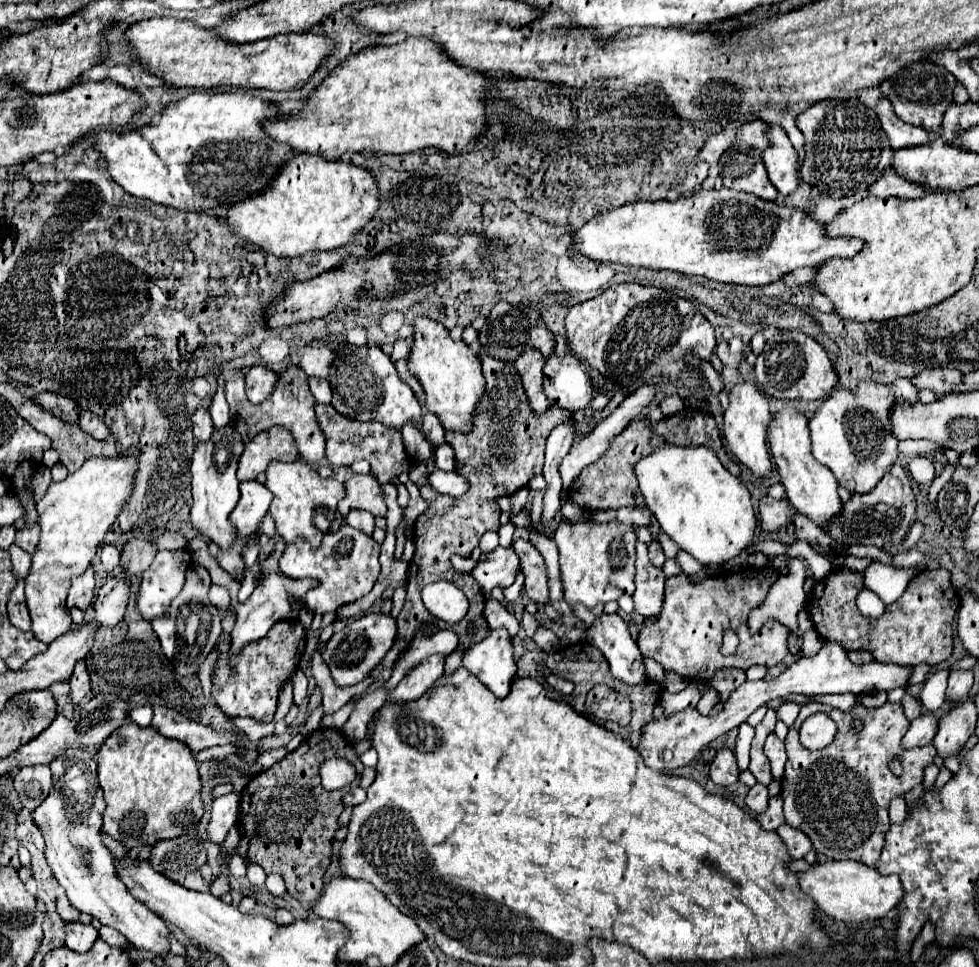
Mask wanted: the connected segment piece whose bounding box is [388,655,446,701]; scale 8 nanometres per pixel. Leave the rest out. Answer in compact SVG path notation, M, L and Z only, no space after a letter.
M430 655L428 659L420 661L416 667L412 667L404 679L396 685L394 691L390 691L390 701L414 701L422 693L426 693L434 681L444 673L444 661L446 655Z

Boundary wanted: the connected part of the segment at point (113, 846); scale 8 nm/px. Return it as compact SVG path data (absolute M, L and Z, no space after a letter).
M103 830L102 831L102 840L104 844L114 853L114 855L118 858L121 858L128 854L129 850L122 845L122 843L112 839L109 835L106 835Z

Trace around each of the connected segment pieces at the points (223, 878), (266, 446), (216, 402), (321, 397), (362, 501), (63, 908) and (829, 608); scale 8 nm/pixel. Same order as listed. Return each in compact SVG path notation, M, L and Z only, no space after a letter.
M220 865L220 877L210 885L210 891L214 893L214 897L222 897L224 893L230 891L230 885L228 885L228 869L224 865Z
M272 427L270 431L258 433L252 437L252 441L246 445L240 463L238 463L238 479L250 481L256 479L258 473L266 471L270 461L296 461L298 449L284 427Z
M218 373L216 379L218 379L218 389L212 397L212 421L214 421L214 427L226 427L228 421L230 421L230 413L228 413L228 403L226 403L226 397L224 397L224 377L222 377L222 373Z
M308 377L308 387L310 387L316 403L324 403L324 405L330 403L330 399L332 399L332 389L330 389L330 383L328 383L326 379Z
M374 473L366 475L350 475L348 481L344 483L346 487L346 499L340 501L340 513L346 521L346 515L350 509L364 509L372 513L374 517L384 517L386 515L386 503L382 499L382 489L380 483L376 481Z
M58 895L58 903L56 903L56 911L58 911L58 915L66 921L66 923L70 923L70 921L80 921L80 923L90 923L92 921L92 917L88 915L88 913L80 913L78 909L74 909L70 903L68 903L68 899L64 897L64 895Z
M848 567L828 573L818 581L812 593L806 597L806 611L816 631L826 641L840 641L844 649L864 649L874 655L878 663L894 663L914 667L918 663L938 665L952 655L952 621L960 607L958 591L950 585L950 573L942 567L924 569L912 577L904 595L886 605L878 619L860 615L856 607L856 595L864 589L864 573Z

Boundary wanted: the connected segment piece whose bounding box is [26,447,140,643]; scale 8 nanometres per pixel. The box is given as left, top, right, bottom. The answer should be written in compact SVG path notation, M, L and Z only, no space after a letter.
M140 447L120 453L112 459L88 459L82 469L68 475L60 483L52 483L44 497L36 503L40 515L40 545L32 555L32 569L26 579L26 603L30 611L30 631L38 641L50 643L72 629L70 609L66 607L66 593L72 577L84 573L92 563L102 537L114 525L116 517L132 495L134 477L138 471Z

